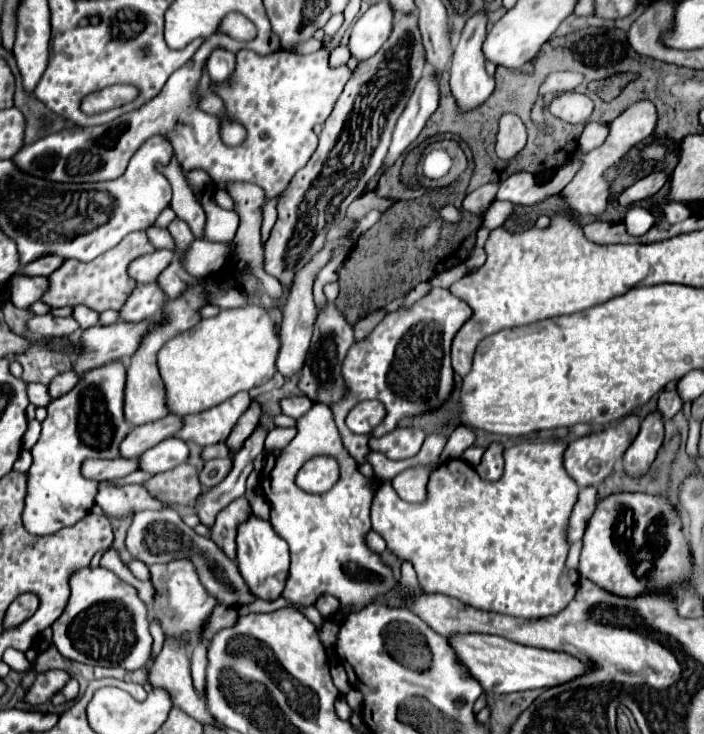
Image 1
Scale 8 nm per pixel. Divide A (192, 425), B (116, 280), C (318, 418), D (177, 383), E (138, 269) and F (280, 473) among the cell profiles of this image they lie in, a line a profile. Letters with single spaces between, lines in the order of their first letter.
A
B
C F
D
E

